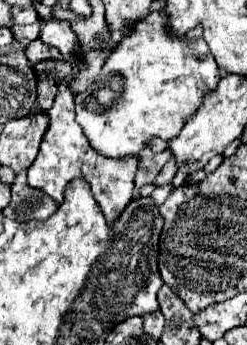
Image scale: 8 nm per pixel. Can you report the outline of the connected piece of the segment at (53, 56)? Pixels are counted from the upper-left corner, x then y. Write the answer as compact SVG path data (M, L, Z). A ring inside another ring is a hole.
M34 40L28 48L26 48L26 56L32 64L38 64L38 62L44 62L44 60L60 60L60 52L56 48L50 48L46 46L44 42L40 40Z

